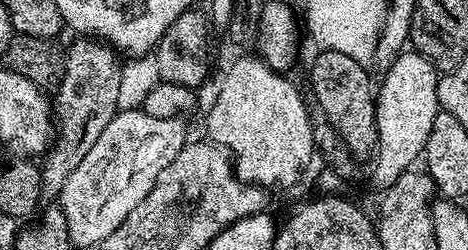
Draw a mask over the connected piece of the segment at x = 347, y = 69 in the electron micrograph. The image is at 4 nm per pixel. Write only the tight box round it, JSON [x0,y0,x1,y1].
[312,50,380,156]

